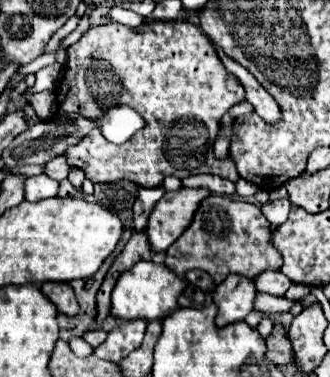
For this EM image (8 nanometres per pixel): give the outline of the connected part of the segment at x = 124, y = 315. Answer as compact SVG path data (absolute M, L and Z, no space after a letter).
M137 262L131 270L123 272L113 288L111 296L111 316L131 322L131 320L159 320L159 316L173 312L177 308L177 298L185 290L185 282L175 276L167 266L153 262Z

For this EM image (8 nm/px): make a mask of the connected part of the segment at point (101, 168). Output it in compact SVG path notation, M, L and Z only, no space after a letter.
M149 20L135 30L119 24L91 26L79 38L79 42L69 46L67 50L67 64L63 68L63 78L57 86L59 112L77 112L89 120L95 120L105 110L123 104L135 108L135 112L143 116L145 126L121 146L103 142L101 130L91 130L83 138L83 142L71 146L65 152L65 156L71 166L81 168L93 182L117 182L125 178L143 188L157 188L167 176L185 178L193 174L217 174L235 182L239 174L235 170L233 160L217 160L213 156L213 142L215 130L219 128L219 120L223 118L223 114L243 100L245 94L243 86L239 86L239 80L233 74L227 74L227 70L223 70L223 62L219 62L219 56L215 54L215 48L209 42L209 38L199 26L195 26L189 20Z

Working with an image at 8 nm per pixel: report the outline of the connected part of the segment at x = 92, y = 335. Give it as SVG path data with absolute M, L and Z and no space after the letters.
M89 330L83 334L83 340L87 340L87 344L91 344L93 348L97 348L105 338L107 338L105 330Z

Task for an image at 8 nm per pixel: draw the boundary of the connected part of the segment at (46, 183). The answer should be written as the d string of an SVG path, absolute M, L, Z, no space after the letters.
M47 174L31 176L25 180L25 200L37 202L43 198L53 198L59 192L59 182L49 178Z

